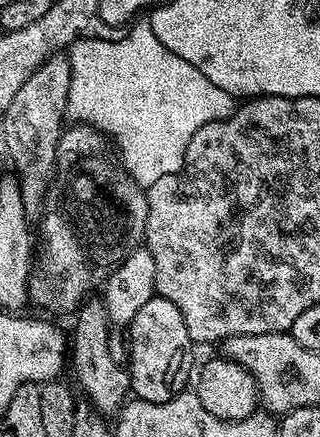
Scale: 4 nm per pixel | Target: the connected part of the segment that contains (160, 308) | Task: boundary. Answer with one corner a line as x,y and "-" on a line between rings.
154,294
153,299
147,301
147,305
143,305
143,309
139,309
139,313
135,313
135,317
128,325
127,334
129,334
129,359
127,358
129,386
136,398
152,403
162,403
171,401
186,390
188,383
185,382
188,379
190,382
191,379
189,366
193,363
195,344
189,338
187,325
183,325
183,313
179,313
179,309
175,309
175,305
171,305
171,301
167,301
162,295

